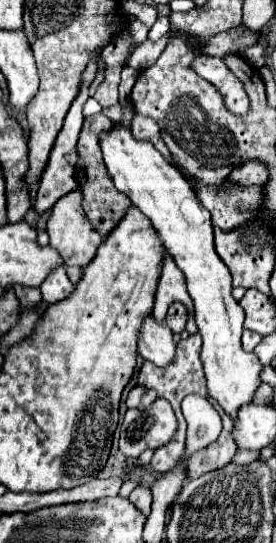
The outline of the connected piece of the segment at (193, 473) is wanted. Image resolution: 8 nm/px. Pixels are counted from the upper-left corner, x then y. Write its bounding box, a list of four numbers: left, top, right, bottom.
[186,397,236,479]

